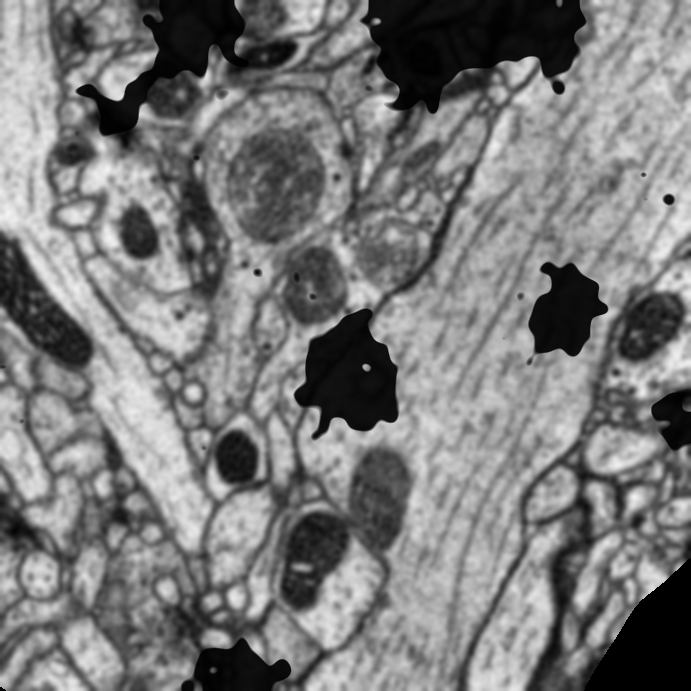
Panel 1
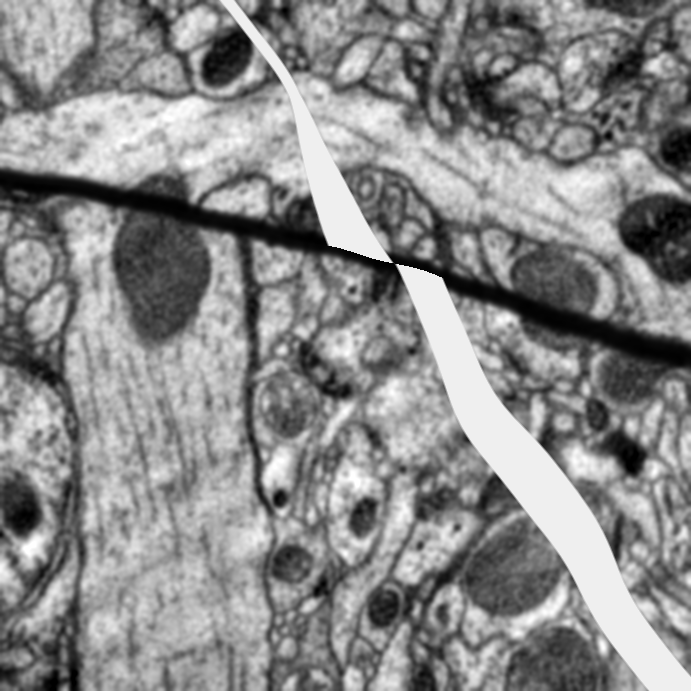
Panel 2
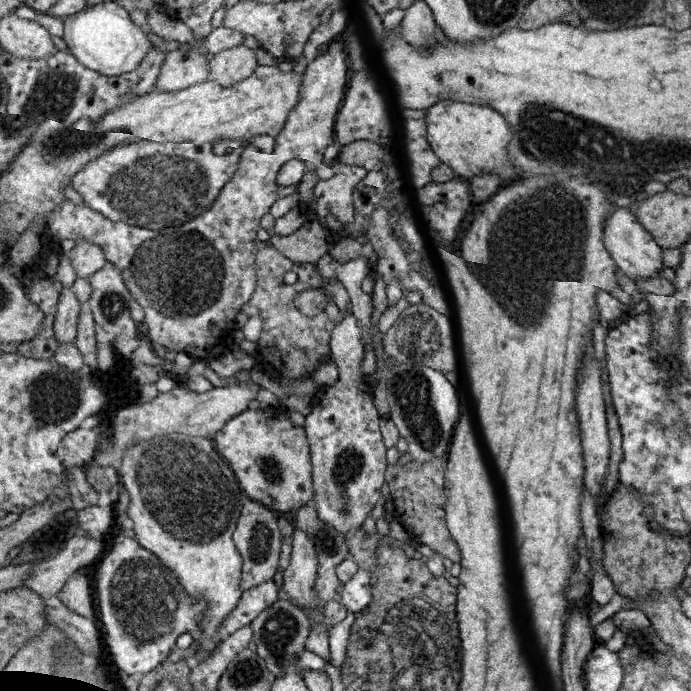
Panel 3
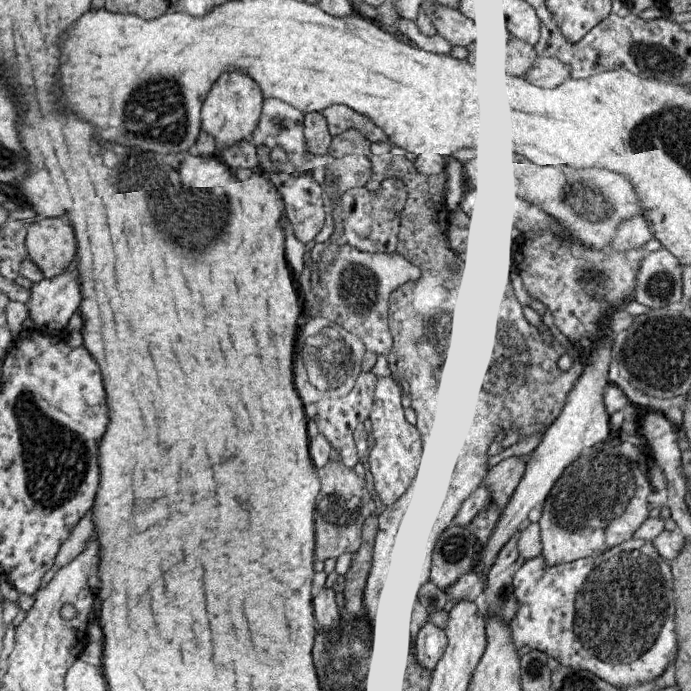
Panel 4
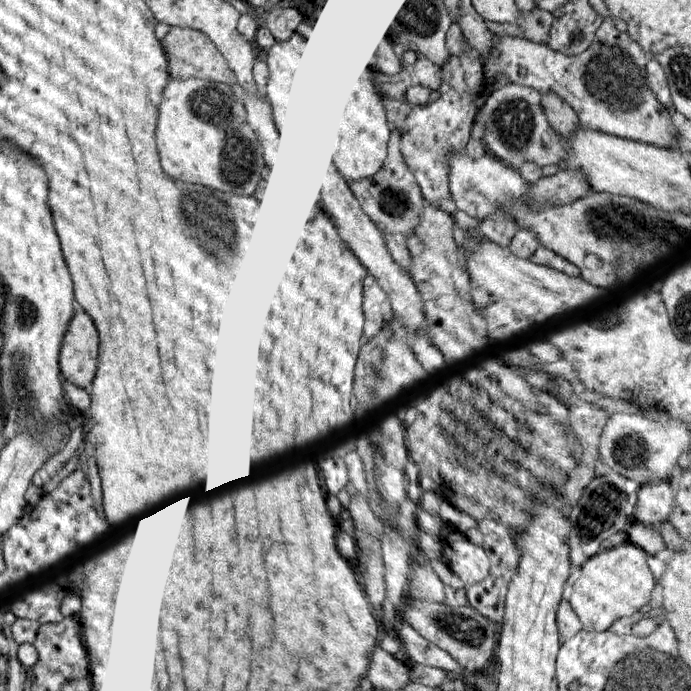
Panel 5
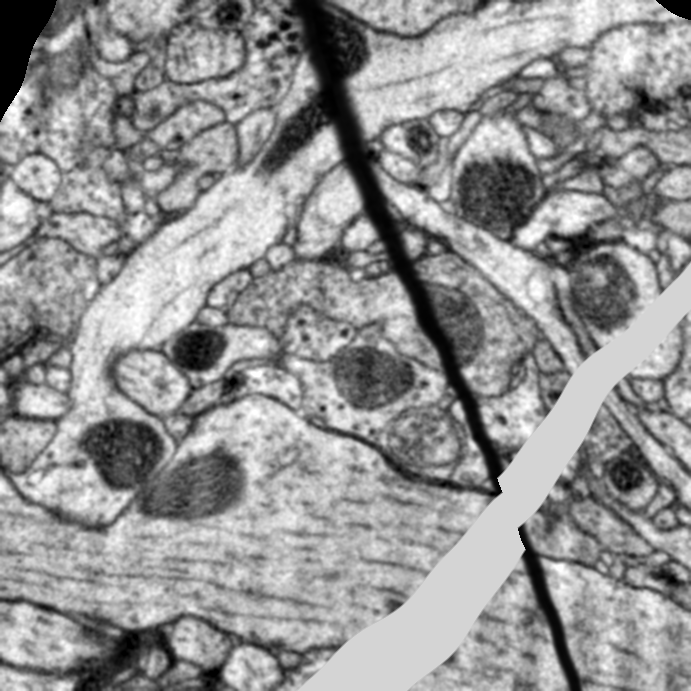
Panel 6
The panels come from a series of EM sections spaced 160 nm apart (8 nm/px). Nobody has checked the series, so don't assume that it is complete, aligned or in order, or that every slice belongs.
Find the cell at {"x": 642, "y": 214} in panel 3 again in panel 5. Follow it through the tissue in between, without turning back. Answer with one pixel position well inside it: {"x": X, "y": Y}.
{"x": 79, "y": 355}

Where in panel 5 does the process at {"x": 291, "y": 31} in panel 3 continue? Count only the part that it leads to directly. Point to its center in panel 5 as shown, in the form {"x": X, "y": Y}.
{"x": 609, "y": 87}

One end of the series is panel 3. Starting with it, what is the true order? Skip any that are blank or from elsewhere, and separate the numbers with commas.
3, 2, 4, 6, 1, 5

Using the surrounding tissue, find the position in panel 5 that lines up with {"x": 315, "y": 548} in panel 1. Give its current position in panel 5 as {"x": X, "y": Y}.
{"x": 232, "y": 154}

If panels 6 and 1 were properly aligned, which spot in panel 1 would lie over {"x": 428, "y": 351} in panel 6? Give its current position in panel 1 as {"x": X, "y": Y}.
{"x": 299, "y": 237}

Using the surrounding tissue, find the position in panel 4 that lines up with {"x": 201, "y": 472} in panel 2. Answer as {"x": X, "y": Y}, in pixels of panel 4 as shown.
{"x": 244, "y": 424}

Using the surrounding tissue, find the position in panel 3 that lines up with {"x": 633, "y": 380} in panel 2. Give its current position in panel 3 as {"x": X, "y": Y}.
{"x": 103, "y": 350}

